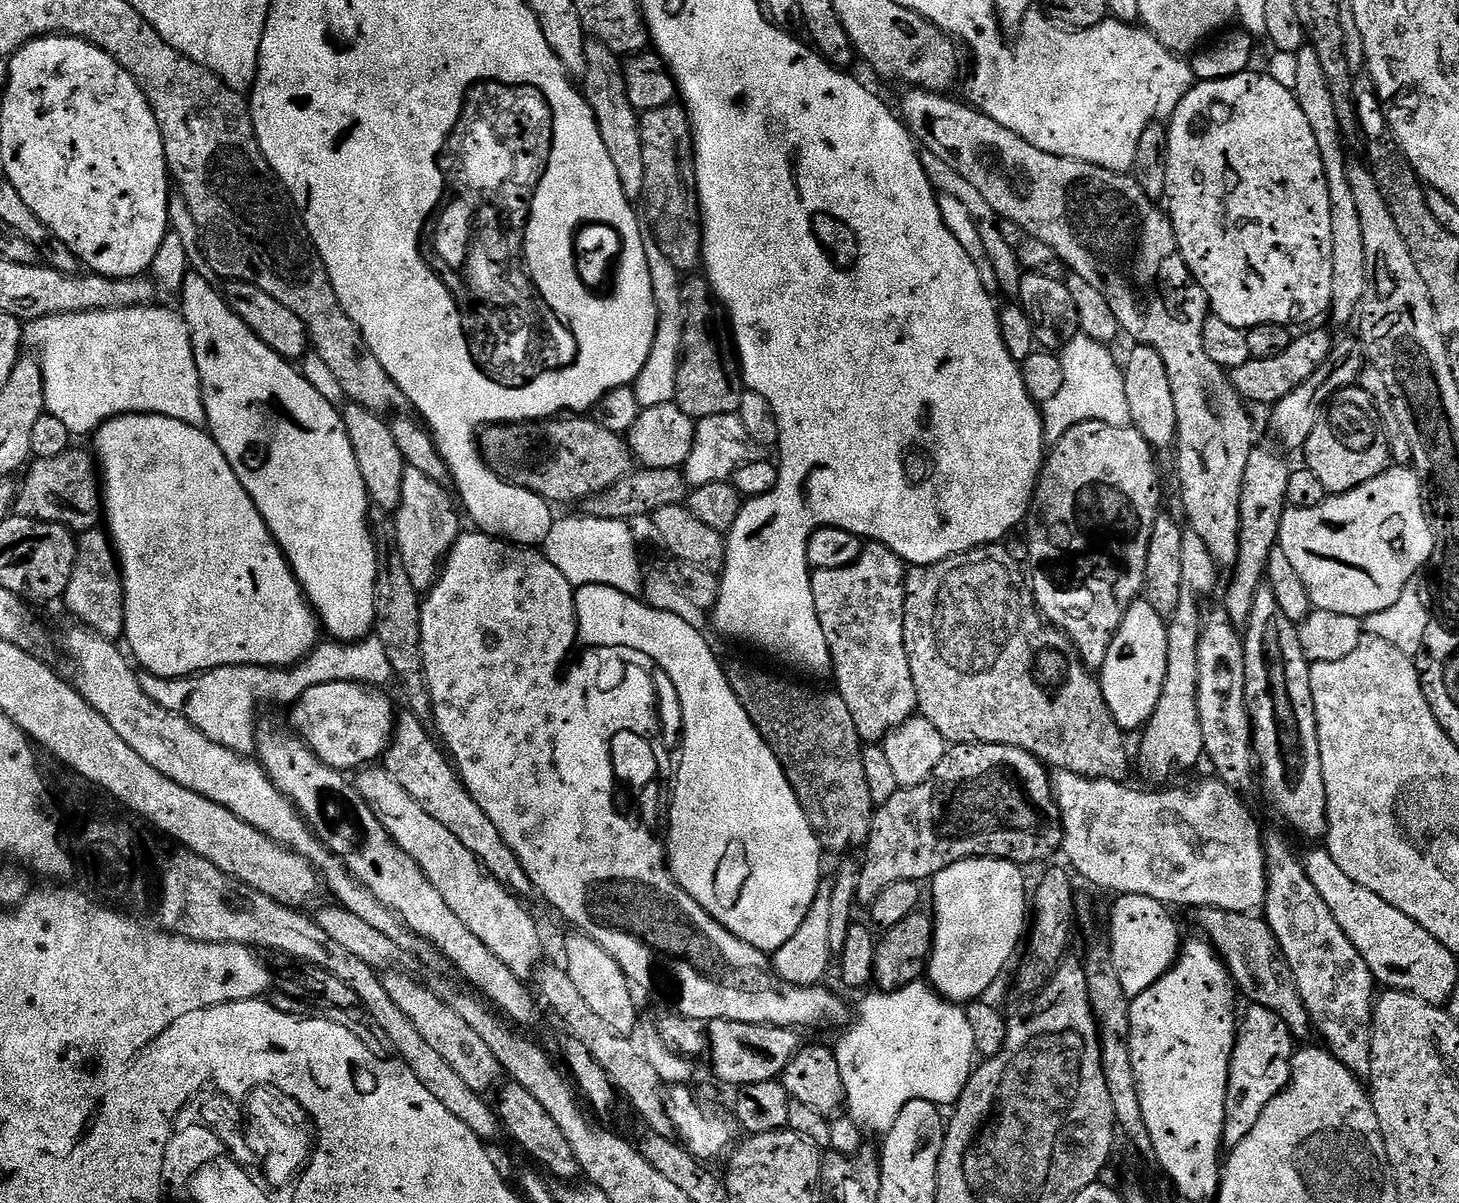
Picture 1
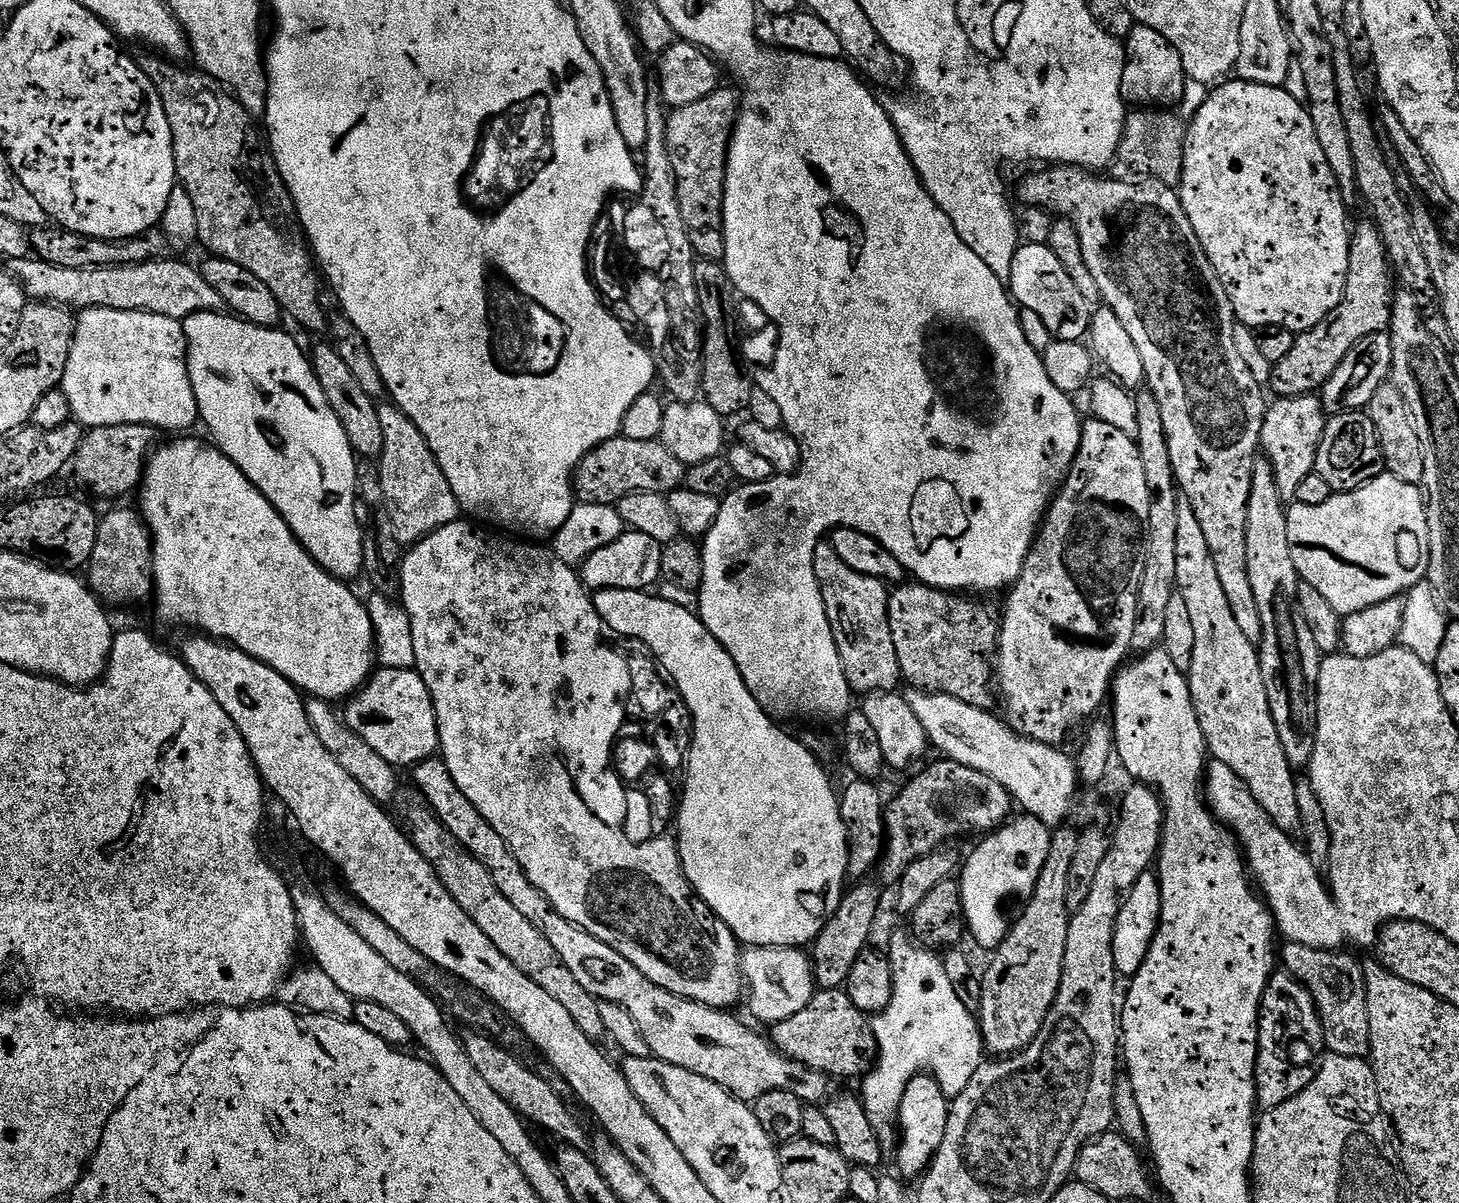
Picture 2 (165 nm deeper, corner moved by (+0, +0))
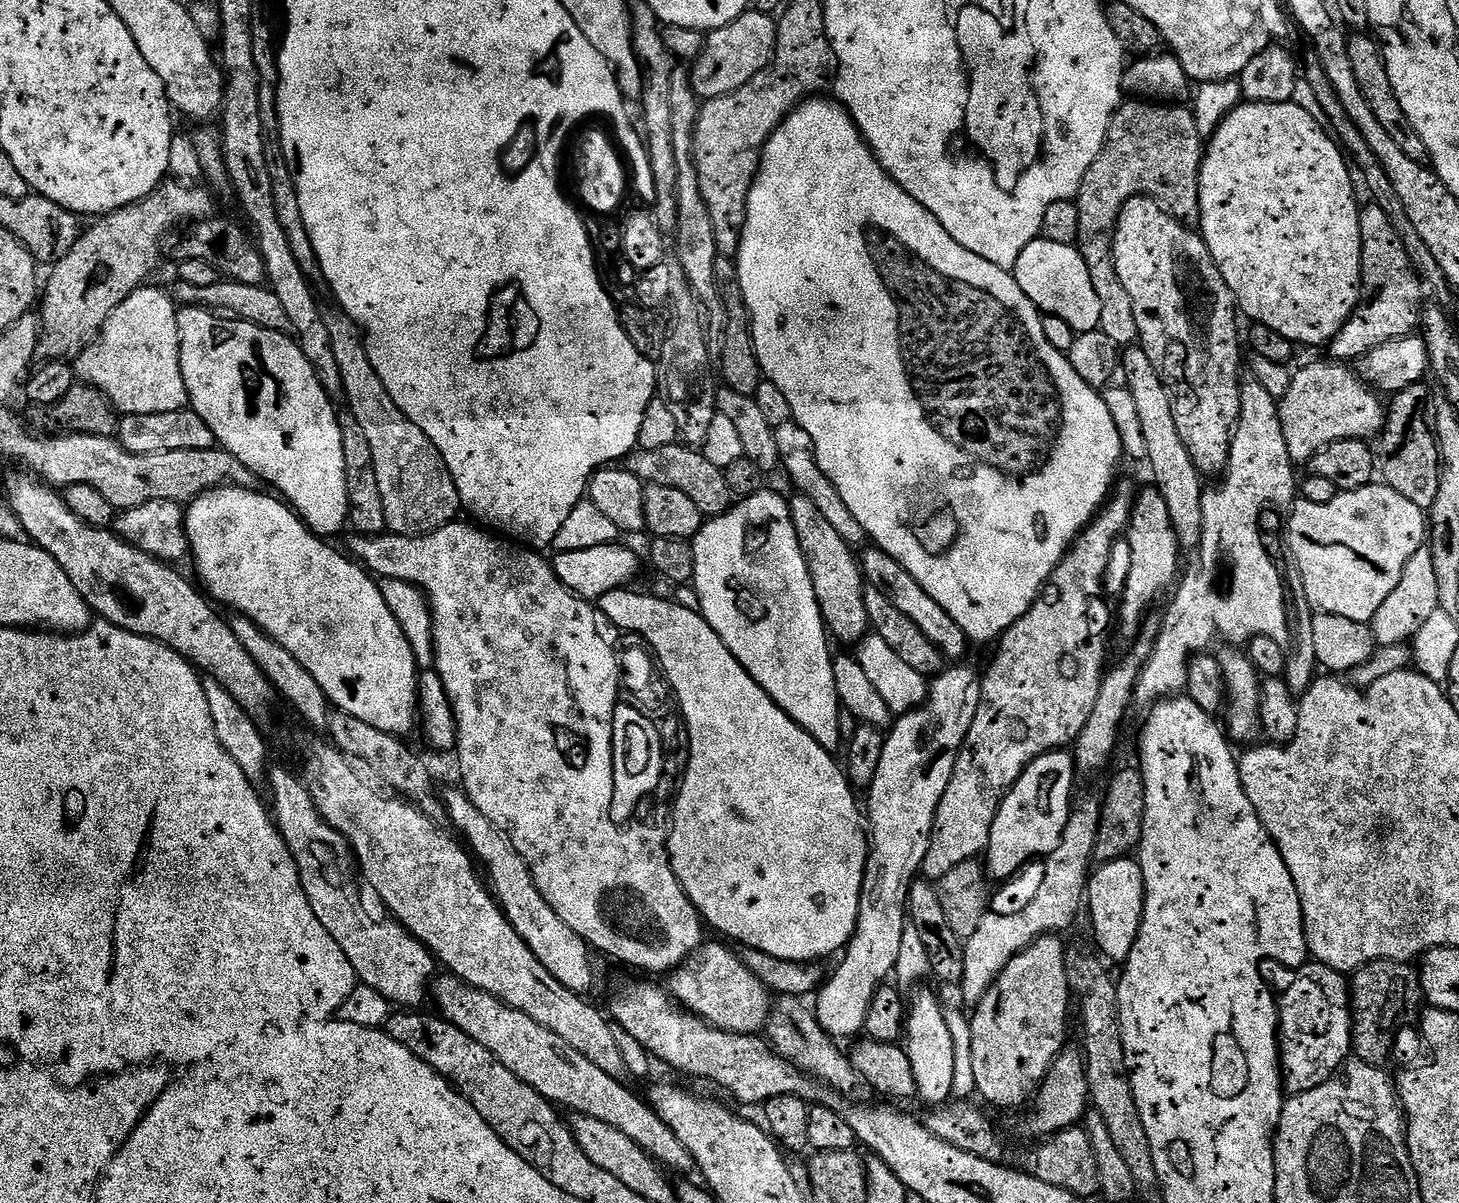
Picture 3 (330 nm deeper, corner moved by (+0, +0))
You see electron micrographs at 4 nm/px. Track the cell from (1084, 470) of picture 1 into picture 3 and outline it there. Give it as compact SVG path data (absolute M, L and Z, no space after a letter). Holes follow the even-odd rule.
M1117 483L1114 492L1091 524L1076 537L1068 555L1052 571L1044 591L1030 610L1022 614L1018 622L1004 629L1004 635L998 641L1000 653L989 666L988 673L983 673L980 682L978 714L974 714L964 747L956 759L954 774L932 820L932 840L928 843L922 865L923 879L929 882L946 878L946 874L950 874L954 866L962 866L962 862L983 857L988 843L989 848L993 843L992 827L1008 791L1019 782L1023 772L1025 775L1031 769L1038 757L1075 745L1082 734L1082 726L1086 726L1090 718L1090 710L1094 710L1094 702L1098 702L1100 683L1106 671L1104 663L1108 660L1108 631L1114 628L1113 609L1112 612L1108 609L1107 602L1100 595L1104 592L1104 575L1112 560L1112 547L1119 536L1121 539L1127 533L1134 505L1134 488L1132 492L1130 485Z

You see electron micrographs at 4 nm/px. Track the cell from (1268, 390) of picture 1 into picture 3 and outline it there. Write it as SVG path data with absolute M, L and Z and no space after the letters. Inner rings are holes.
M1375 202L1365 203L1360 209L1360 278L1367 299L1330 342L1331 359L1336 362L1359 362L1385 342L1413 335L1422 324L1425 285L1410 262L1410 254L1406 254L1406 246L1402 246L1402 238L1398 238L1398 230L1394 230L1394 222Z

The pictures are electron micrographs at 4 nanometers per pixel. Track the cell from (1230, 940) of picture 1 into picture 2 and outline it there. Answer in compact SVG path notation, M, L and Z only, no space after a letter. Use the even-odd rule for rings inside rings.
M1288 942L1282 948L1282 968L1297 982L1304 984L1306 990L1314 998L1324 1031L1324 1048L1333 1056L1368 1060L1372 1051L1370 1050L1370 1010L1366 1010L1364 965L1359 959L1356 961L1354 957L1347 956L1346 953L1347 951L1344 950L1315 948Z

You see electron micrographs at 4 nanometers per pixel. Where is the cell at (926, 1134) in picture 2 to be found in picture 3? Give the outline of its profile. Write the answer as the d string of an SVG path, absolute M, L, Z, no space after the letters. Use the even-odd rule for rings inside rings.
M920 992L910 1000L910 1007L906 1012L906 1051L910 1058L910 1066L914 1069L914 1080L919 1099L924 1099L928 1106L947 1104L953 1099L956 1087L956 1051L954 1038L950 1034L946 1008L940 1005L940 1000L932 992Z

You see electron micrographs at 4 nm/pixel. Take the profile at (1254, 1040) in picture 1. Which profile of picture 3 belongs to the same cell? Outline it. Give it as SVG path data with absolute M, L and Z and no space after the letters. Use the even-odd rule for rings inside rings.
M1313 963L1295 973L1292 985L1278 1000L1280 1066L1288 1096L1306 1094L1335 1076L1353 1055L1352 998L1345 973Z

